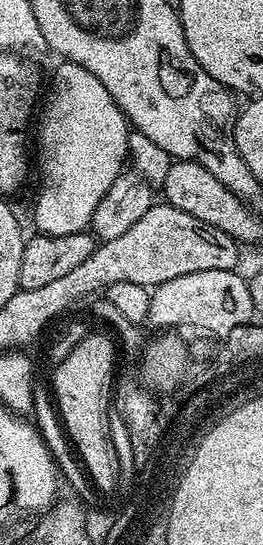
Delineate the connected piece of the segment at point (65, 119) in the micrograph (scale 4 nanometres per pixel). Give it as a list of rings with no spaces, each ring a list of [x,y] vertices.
[[[61,60],[59,64],[52,77],[52,86],[49,89],[47,86],[46,96],[38,113],[40,130],[37,133],[35,130],[34,133],[35,148],[36,145],[40,148],[40,173],[44,178],[41,179],[40,190],[36,193],[32,221],[36,224],[35,232],[46,237],[85,232],[92,224],[92,216],[98,203],[102,203],[102,197],[106,195],[106,191],[110,191],[114,179],[125,172],[126,162],[129,160],[128,118],[124,116],[118,103],[114,103],[110,91],[106,91],[106,87],[102,85],[102,79],[73,61]]]

